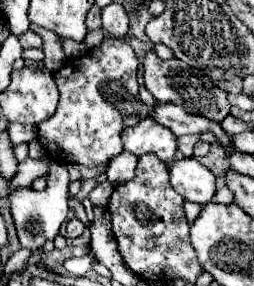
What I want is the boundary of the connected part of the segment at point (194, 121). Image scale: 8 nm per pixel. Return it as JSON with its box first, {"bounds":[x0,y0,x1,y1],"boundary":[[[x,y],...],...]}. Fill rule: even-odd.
{"bounds":[150,104,228,146],"boundary":[[[156,104],[154,110],[150,112],[150,118],[154,122],[160,122],[162,126],[170,128],[172,134],[182,136],[182,134],[196,134],[196,132],[214,132],[216,140],[222,146],[228,146],[228,134],[224,134],[224,130],[220,130],[220,126],[216,126],[216,122],[196,116],[196,114],[188,114],[182,106],[176,104]]]}

